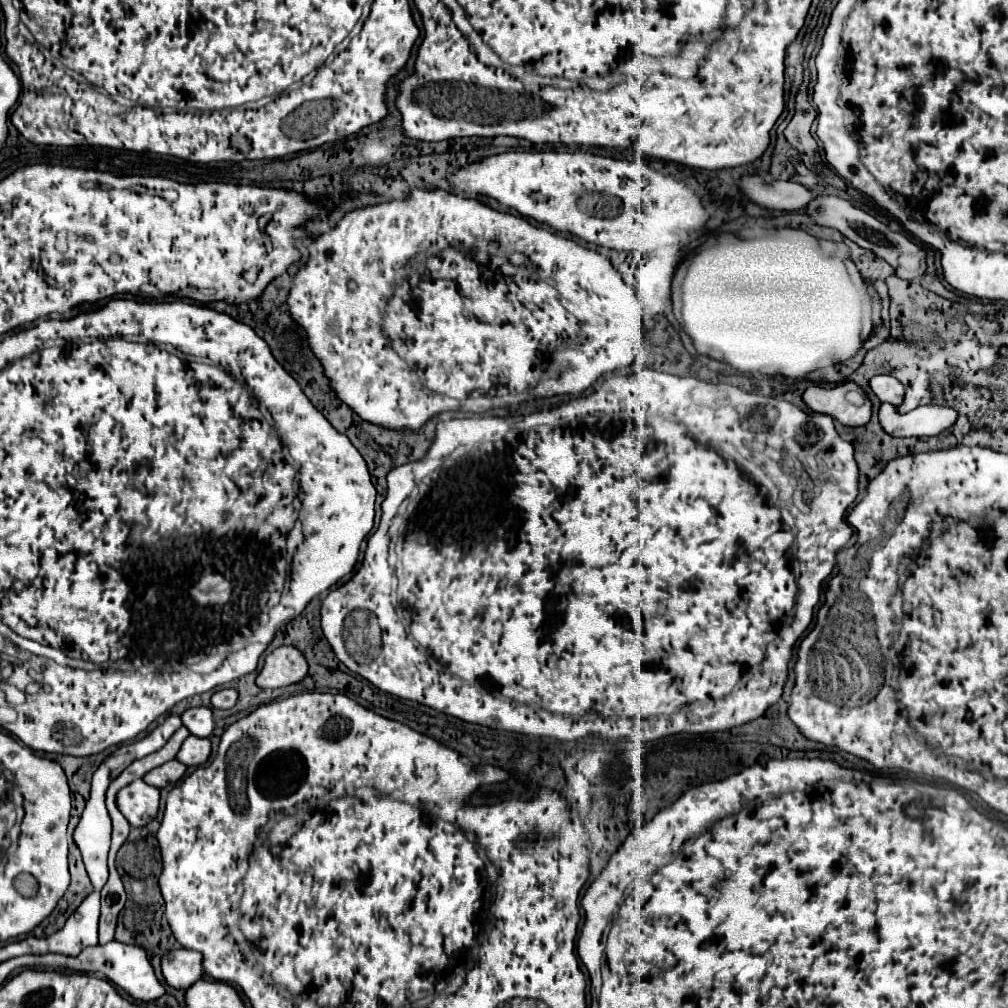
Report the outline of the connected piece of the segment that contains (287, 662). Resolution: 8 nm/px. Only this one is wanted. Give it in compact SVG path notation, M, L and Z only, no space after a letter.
M280 646L266 656L256 684L264 690L298 684L308 676L308 662L296 646Z

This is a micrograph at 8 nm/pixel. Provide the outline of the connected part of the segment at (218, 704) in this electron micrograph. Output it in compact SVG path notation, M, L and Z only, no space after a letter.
M234 688L218 690L218 692L212 696L212 706L214 706L214 708L220 708L220 710L234 708L236 702L238 702L238 692L236 692Z

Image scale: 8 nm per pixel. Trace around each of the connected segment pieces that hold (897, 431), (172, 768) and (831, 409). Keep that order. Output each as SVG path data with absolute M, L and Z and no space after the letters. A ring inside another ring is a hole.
M882 404L878 418L890 436L936 436L954 426L958 412L948 406L926 404L908 414L900 414L892 404Z
M170 760L162 766L158 766L156 770L148 772L144 776L144 782L150 784L150 786L156 786L156 788L166 788L170 784L176 784L178 780L182 780L186 774L186 766L178 760Z
M844 382L836 388L810 386L806 388L802 398L810 410L828 414L844 426L864 426L870 422L872 416L872 402L854 382ZM850 392L854 392L852 400L848 400Z

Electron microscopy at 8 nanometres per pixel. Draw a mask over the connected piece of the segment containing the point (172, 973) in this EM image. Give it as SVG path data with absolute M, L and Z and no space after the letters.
M170 950L164 958L162 958L162 974L166 978L166 982L174 988L188 988L192 986L192 982L202 980L204 976L204 968L202 968L202 956L200 952L194 950Z

